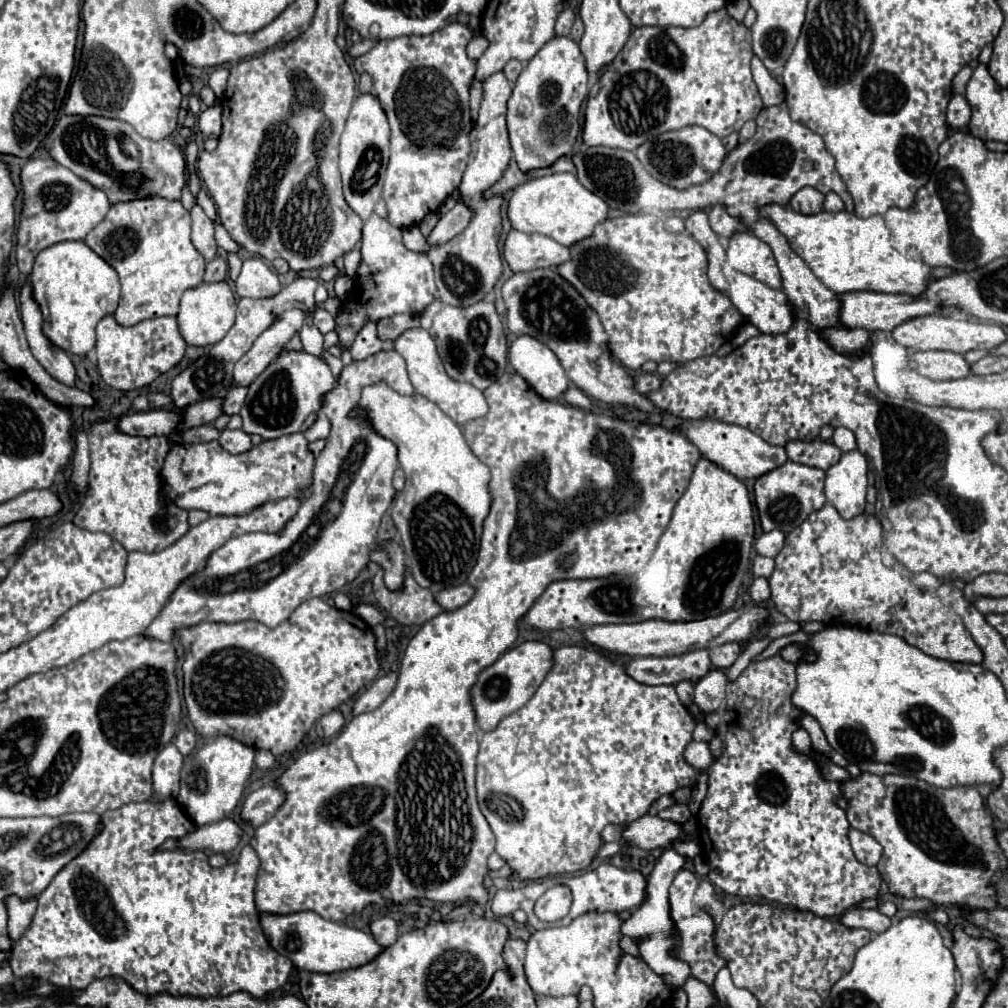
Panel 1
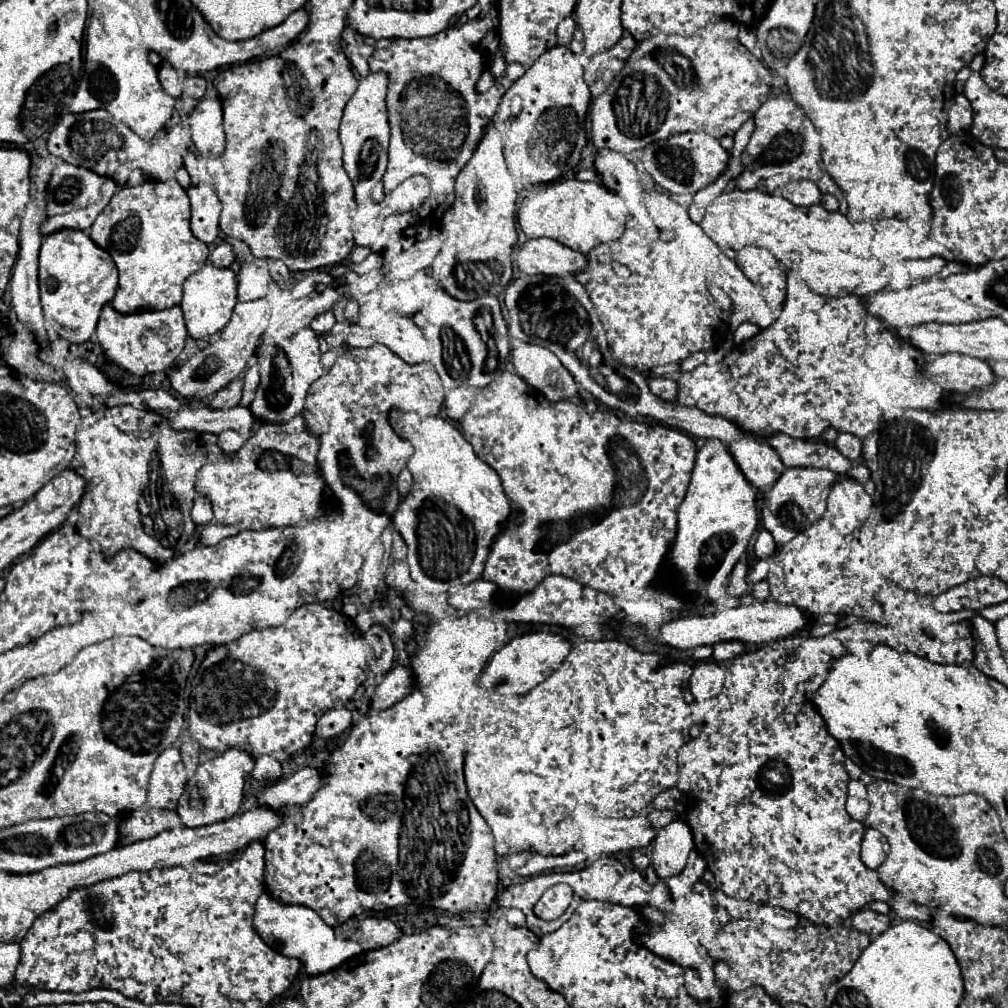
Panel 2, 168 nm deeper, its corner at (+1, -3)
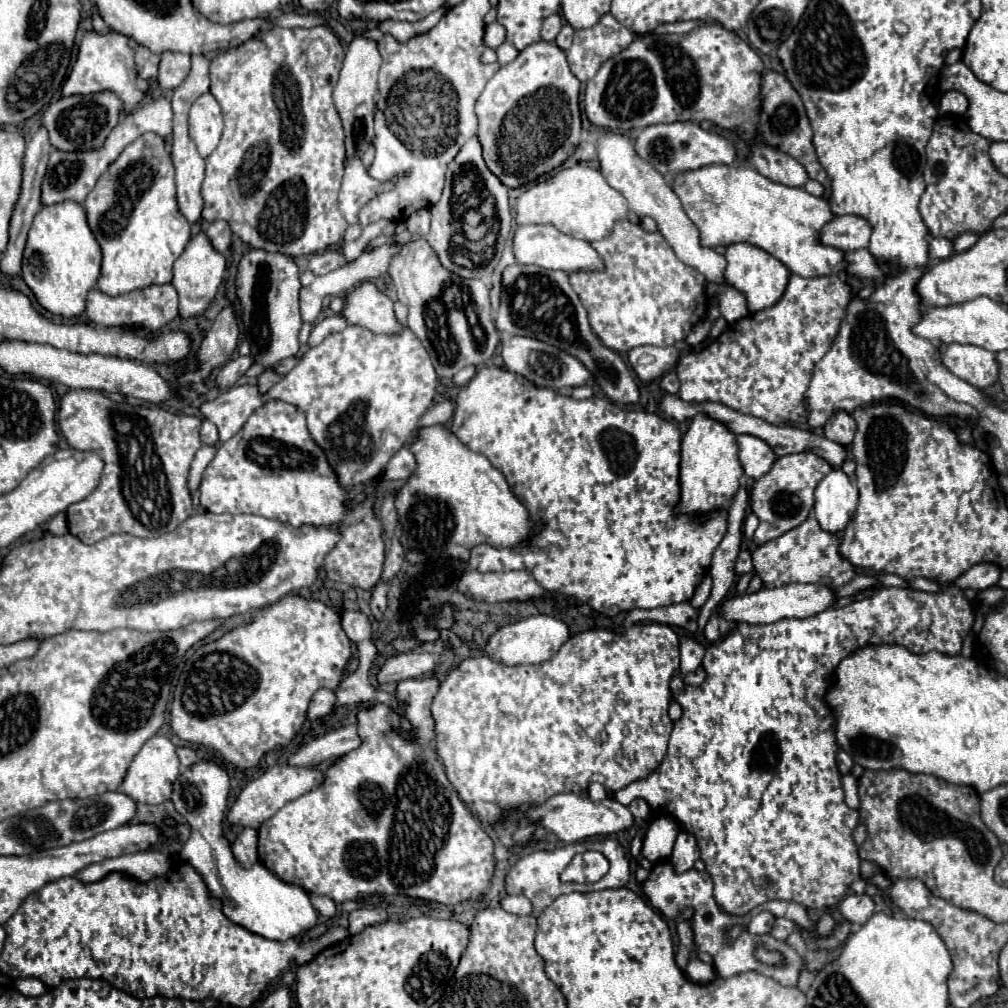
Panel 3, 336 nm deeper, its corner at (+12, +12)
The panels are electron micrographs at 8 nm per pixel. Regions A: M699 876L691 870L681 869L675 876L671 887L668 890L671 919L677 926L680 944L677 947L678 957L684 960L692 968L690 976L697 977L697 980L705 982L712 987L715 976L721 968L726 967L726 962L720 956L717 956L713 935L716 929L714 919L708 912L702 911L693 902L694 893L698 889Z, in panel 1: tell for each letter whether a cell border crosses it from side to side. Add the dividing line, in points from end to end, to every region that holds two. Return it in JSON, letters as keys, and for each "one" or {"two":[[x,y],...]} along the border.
{"A":"one"}

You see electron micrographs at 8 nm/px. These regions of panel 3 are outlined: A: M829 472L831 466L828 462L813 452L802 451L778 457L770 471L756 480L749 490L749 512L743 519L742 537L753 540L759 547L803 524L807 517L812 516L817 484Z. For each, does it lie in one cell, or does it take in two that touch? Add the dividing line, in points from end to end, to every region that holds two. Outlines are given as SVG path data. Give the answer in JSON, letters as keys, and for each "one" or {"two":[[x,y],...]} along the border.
{"A":{"two":[[749,511],[758,520],[752,539]]}}

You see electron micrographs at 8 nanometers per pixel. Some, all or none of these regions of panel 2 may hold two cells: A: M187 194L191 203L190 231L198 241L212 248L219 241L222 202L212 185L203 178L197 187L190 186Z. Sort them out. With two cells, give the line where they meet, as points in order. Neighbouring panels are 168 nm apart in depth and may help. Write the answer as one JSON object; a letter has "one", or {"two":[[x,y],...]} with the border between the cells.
{"A":"one"}

